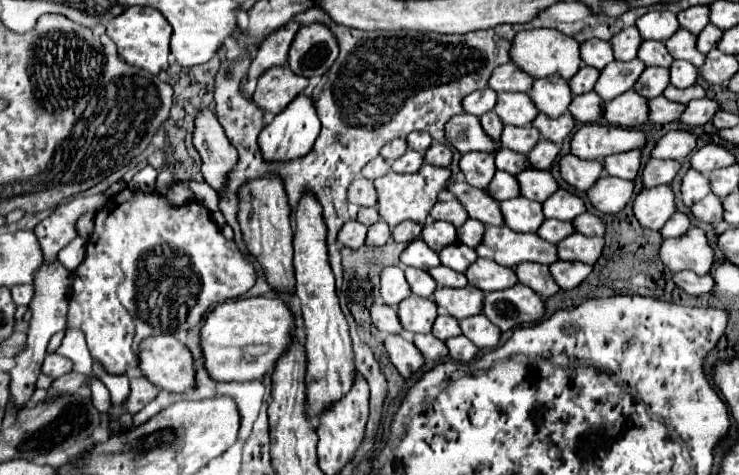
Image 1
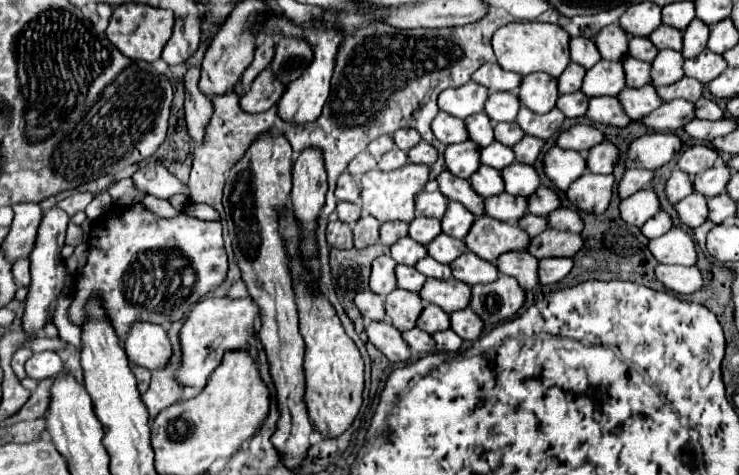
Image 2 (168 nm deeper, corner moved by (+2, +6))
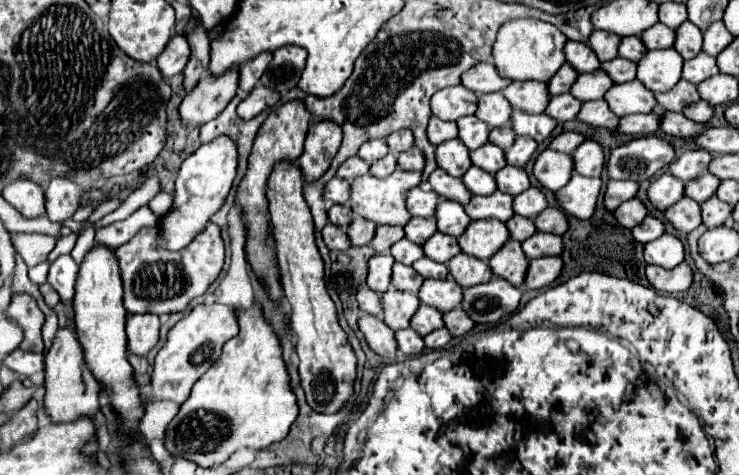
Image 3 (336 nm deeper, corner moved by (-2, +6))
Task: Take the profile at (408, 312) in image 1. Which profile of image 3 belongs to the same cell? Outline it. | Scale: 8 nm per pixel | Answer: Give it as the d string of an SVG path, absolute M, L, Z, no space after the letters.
M390 288L386 294L382 294L382 310L384 310L384 324L392 330L408 328L410 318L418 310L420 300L416 294L400 292Z

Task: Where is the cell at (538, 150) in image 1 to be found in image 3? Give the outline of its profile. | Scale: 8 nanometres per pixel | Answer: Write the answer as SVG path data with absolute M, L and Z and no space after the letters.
M518 136L506 152L506 162L510 166L520 166L522 168L530 160L530 156L536 152L536 146L538 146L536 140L530 140L528 136Z

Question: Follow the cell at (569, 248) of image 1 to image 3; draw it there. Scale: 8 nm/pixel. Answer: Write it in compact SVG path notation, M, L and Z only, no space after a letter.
M536 232L534 236L522 242L522 250L530 260L542 256L558 256L562 252L562 236Z

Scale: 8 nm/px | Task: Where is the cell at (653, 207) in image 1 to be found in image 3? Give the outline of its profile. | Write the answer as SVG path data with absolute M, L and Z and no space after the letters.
M632 198L632 200L622 202L612 214L624 228L634 228L648 216L648 210L638 198Z

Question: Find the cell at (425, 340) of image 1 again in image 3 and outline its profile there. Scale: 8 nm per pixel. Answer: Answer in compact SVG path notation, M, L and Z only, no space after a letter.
M412 328L394 332L394 338L396 338L396 344L398 344L398 350L404 356L418 356L418 354L424 352L422 336L418 332L412 332Z

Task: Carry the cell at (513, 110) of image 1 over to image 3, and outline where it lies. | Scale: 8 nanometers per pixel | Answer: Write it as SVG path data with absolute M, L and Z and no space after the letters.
M502 92L482 94L478 96L478 110L476 116L488 124L488 128L500 128L510 122L510 102L504 98Z

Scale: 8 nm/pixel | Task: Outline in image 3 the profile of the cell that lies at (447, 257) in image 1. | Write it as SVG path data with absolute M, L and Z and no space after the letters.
M436 232L434 236L430 236L426 242L424 242L424 256L434 260L434 262L448 262L452 256L460 254L460 246L456 242L456 238L452 236L446 236L442 232Z

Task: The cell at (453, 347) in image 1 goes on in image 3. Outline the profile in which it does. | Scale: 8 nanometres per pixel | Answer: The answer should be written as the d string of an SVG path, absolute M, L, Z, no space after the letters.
M440 328L440 330L434 330L434 332L430 332L430 334L426 334L422 340L424 340L424 344L426 344L426 348L430 348L430 350L440 350L440 348L444 348L448 342L450 342L450 332L446 330L446 328Z

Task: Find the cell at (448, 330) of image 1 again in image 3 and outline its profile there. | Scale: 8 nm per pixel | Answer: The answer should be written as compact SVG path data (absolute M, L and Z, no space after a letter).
M420 304L420 308L416 310L416 314L410 320L410 328L416 330L420 336L424 336L424 334L428 334L432 330L438 330L442 326L444 326L442 312L438 312L436 308L424 306L424 304Z

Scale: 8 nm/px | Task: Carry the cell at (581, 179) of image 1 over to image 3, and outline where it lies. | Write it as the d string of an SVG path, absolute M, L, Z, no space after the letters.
M550 148L540 152L536 162L534 162L536 180L552 192L556 192L556 190L560 190L562 186L568 184L568 180L572 176L572 170L574 170L572 158L568 154L554 152Z

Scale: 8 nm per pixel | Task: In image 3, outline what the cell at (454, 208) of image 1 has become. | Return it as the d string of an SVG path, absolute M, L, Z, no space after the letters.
M410 188L406 194L406 208L412 216L422 216L422 218L434 218L438 204L438 194L434 192L424 192L420 188Z

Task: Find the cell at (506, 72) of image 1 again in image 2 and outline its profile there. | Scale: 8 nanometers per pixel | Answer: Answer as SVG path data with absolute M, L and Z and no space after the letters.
M486 62L472 74L472 80L486 86L489 92L511 91L518 88L522 82L522 76L518 76L516 72L502 70L498 62Z

